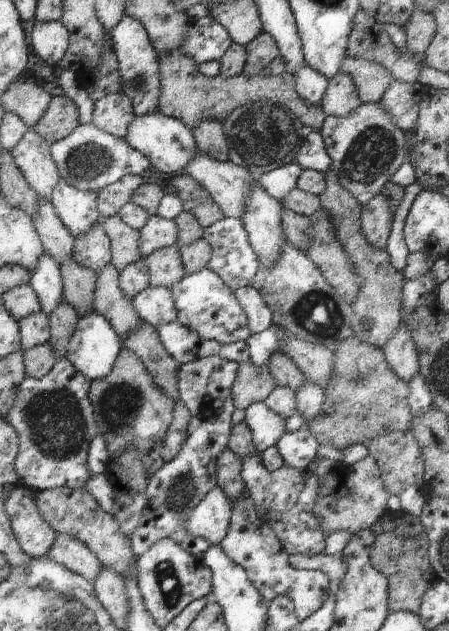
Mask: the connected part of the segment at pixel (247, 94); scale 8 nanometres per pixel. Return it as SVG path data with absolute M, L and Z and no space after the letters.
M172 49L172 51L162 51L158 54L158 73L160 80L158 111L164 116L178 119L190 131L194 130L194 127L198 127L198 123L202 119L218 119L220 122L224 122L226 115L230 115L232 109L260 99L268 99L282 107L288 107L307 131L320 132L327 117L320 104L308 105L298 95L295 77L289 72L266 77L248 77L241 74L228 79L219 74L210 78L199 73L197 64L190 57L178 49Z

